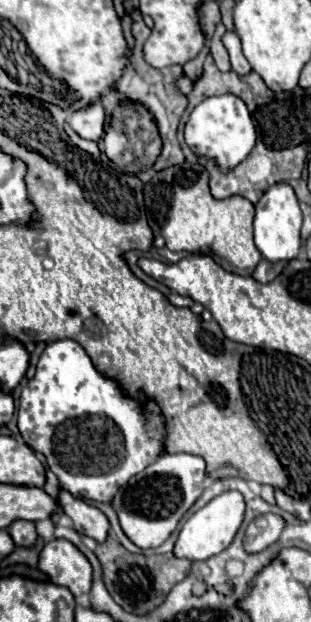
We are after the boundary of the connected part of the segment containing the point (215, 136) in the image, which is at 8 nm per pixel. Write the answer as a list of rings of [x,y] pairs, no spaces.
[[[220,95],[210,97],[208,103],[194,107],[184,127],[184,139],[194,155],[212,159],[222,173],[228,173],[252,151],[256,143],[256,129],[242,99],[238,99],[236,95]]]

